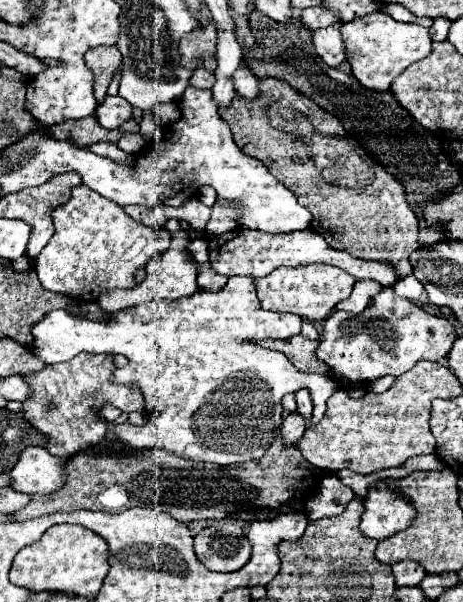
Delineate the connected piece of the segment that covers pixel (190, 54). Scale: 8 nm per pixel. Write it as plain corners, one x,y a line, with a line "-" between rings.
211,19
207,25
199,23
193,33
187,33
179,41
181,65
187,69
205,67
207,71
215,71
215,51
217,51
217,27

